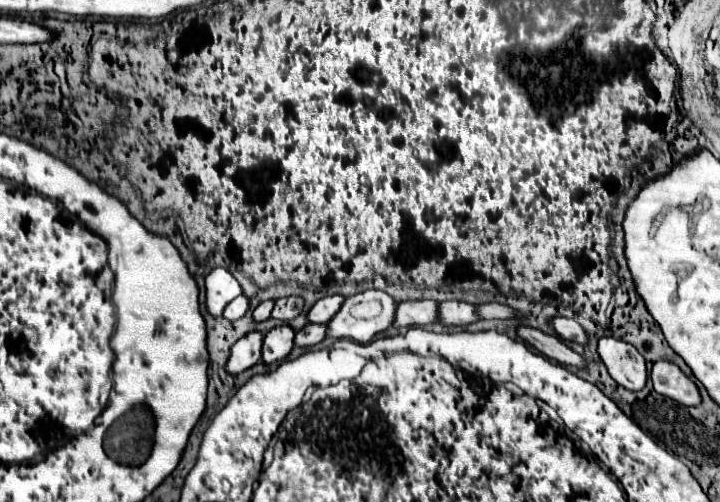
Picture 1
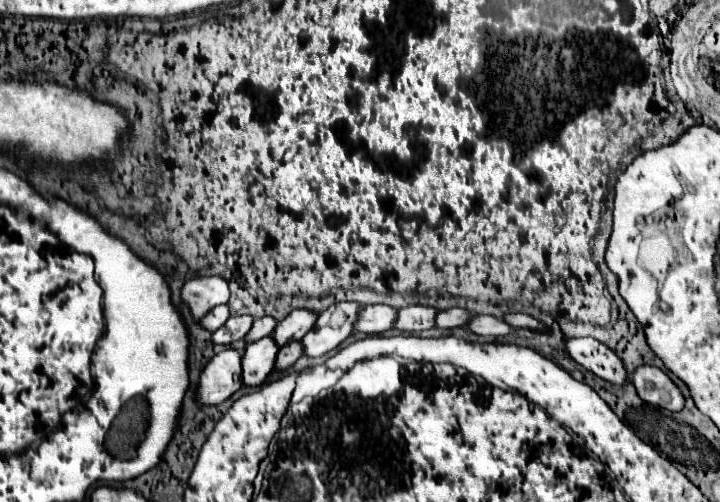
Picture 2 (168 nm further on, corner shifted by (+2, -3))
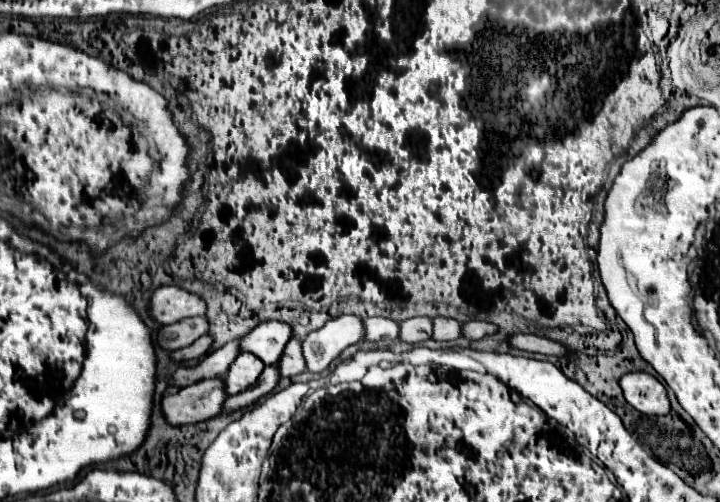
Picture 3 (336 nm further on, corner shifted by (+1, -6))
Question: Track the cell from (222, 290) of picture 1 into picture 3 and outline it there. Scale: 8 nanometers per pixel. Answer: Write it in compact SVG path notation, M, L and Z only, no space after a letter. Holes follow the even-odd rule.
M158 287L150 295L148 315L160 325L176 323L186 317L198 317L204 313L206 303L198 295L188 293L180 287Z

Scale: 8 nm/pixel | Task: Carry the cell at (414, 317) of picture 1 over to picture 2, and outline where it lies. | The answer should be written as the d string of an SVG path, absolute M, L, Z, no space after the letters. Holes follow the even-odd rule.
M385 304L365 306L365 312L361 312L361 320L357 322L357 332L363 334L383 334L387 330L395 328L399 310Z

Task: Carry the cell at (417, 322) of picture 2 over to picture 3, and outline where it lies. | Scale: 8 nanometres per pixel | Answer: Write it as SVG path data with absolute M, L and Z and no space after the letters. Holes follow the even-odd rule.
M368 317L362 319L364 325L364 341L384 341L398 337L398 323L384 317Z

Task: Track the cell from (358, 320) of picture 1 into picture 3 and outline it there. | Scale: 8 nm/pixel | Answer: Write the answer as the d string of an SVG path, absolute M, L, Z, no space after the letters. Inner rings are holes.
M290 339L276 363L278 367L278 373L280 377L292 377L292 375L298 375L306 369L306 363L302 359L302 349L298 347L300 339Z

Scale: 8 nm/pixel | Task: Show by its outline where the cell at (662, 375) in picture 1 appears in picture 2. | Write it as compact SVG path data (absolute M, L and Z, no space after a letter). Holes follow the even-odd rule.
M639 366L631 376L633 386L641 400L653 406L663 406L671 412L679 412L685 406L685 398L679 386L657 366Z

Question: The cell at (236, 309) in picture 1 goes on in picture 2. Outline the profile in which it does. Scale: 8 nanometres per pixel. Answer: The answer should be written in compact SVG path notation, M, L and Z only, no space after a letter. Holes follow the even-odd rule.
M225 304L225 306L217 306L217 308L213 308L203 320L201 320L201 324L205 326L205 328L209 328L211 332L215 332L215 330L219 330L227 320L229 320L229 306Z

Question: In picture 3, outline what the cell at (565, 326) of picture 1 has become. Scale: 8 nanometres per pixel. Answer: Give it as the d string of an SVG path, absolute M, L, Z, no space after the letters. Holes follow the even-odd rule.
M468 321L462 325L462 337L474 341L474 339L482 339L484 335L496 333L496 325L486 323L486 321Z

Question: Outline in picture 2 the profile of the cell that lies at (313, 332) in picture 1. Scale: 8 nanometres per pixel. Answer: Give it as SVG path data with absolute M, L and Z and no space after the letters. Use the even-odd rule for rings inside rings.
M295 340L295 342L291 342L291 344L285 344L285 346L279 350L275 368L285 370L285 368L293 366L293 362L295 362L301 354L303 354L303 342L301 342L301 340Z

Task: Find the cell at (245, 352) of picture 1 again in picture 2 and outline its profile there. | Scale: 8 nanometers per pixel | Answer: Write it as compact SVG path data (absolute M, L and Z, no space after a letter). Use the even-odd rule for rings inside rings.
M225 348L205 366L199 380L199 402L217 406L243 386L241 358L235 348Z

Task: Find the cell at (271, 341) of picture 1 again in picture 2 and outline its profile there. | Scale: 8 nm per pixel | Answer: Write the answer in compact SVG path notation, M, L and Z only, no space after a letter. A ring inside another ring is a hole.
M271 336L251 342L243 354L243 382L247 386L261 386L267 374L275 368L279 346Z

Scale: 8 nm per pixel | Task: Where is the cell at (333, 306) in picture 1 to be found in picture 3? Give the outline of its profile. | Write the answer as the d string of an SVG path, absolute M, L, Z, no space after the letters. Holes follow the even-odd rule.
M264 321L258 327L254 327L248 335L240 337L238 349L240 353L256 355L264 365L274 365L290 337L290 325L280 321Z

